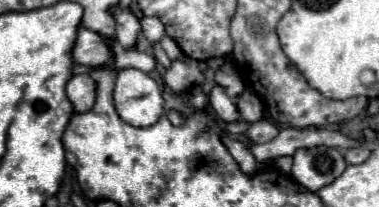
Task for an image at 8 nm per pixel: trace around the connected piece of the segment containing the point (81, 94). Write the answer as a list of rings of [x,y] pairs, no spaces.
[[[74,75],[66,83],[66,95],[68,95],[70,103],[74,105],[74,111],[84,113],[84,111],[92,109],[92,105],[94,105],[96,85],[90,79],[90,75]]]

